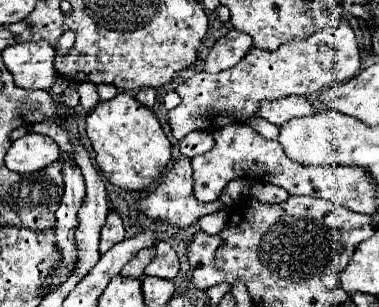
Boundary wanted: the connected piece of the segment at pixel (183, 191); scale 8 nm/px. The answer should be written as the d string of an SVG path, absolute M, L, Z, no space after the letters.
M182 156L180 160L176 160L174 168L164 176L164 180L158 184L158 188L148 194L146 198L140 200L140 210L154 218L154 220L166 220L172 226L190 226L196 224L200 216L216 212L218 208L222 208L222 202L212 202L212 204L200 204L200 200L196 200L192 196L192 166L190 166L190 158Z

